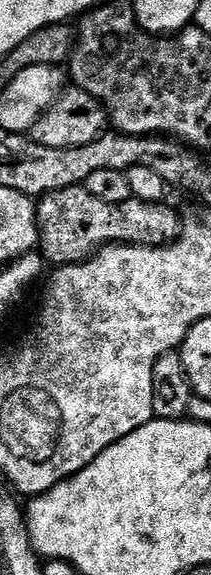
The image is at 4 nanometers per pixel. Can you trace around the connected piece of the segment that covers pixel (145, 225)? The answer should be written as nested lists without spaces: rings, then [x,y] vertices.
[[[84,185],[52,191],[36,200],[40,254],[57,267],[66,267],[83,263],[110,245],[164,247],[174,243],[183,230],[183,219],[167,204],[165,201],[146,203],[136,198],[122,203],[99,201]]]

